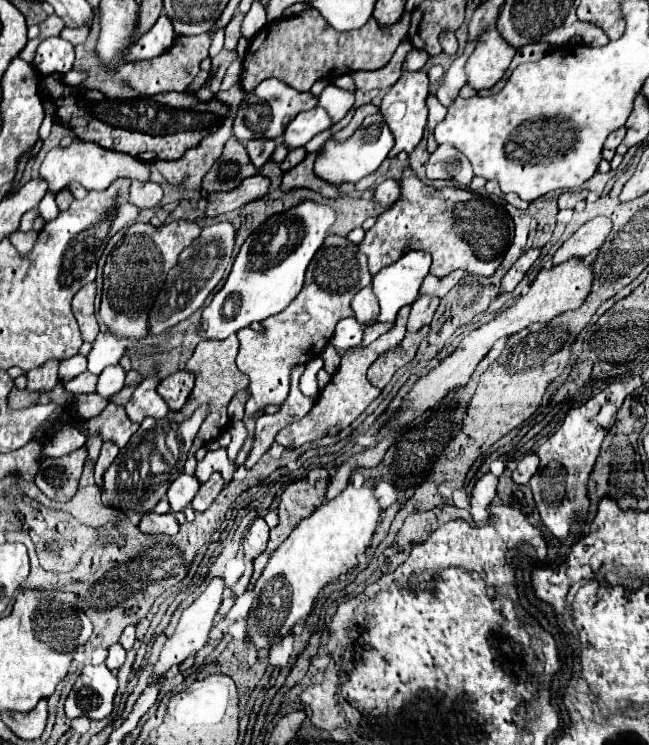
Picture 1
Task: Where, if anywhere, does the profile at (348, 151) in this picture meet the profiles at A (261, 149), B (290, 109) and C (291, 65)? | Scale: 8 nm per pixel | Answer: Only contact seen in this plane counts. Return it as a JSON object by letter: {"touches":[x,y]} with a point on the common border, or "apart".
{"A":"apart","B":"apart","C":"apart"}

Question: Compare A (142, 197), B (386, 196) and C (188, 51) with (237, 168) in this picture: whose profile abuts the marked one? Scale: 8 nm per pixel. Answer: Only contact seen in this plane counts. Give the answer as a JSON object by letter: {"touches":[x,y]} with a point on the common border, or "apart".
{"A":"apart","B":"apart","C":"apart"}

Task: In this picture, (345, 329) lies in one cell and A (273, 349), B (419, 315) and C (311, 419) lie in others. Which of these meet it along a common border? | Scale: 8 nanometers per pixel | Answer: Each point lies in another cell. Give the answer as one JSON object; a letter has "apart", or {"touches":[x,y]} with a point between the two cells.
{"A":{"touches":[336,324]},"B":"apart","C":{"touches":[349,350]}}

